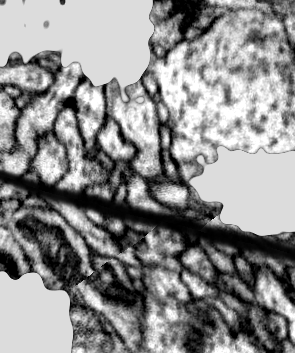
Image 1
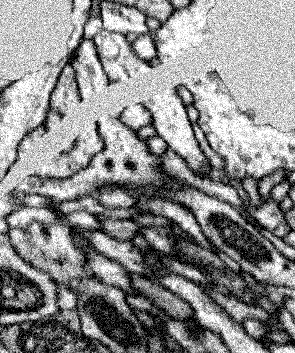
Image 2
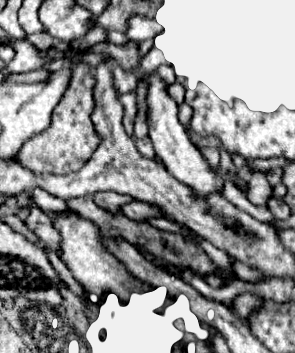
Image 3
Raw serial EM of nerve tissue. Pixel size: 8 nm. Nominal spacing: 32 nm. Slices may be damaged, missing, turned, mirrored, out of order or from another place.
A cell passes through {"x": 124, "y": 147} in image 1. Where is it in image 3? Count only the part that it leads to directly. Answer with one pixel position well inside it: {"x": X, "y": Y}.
{"x": 130, "y": 101}

